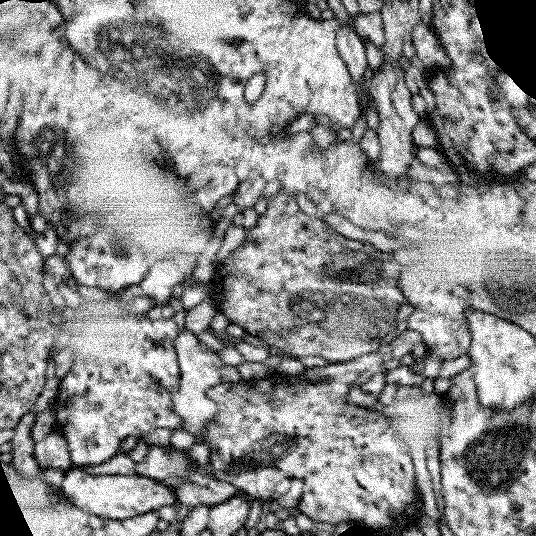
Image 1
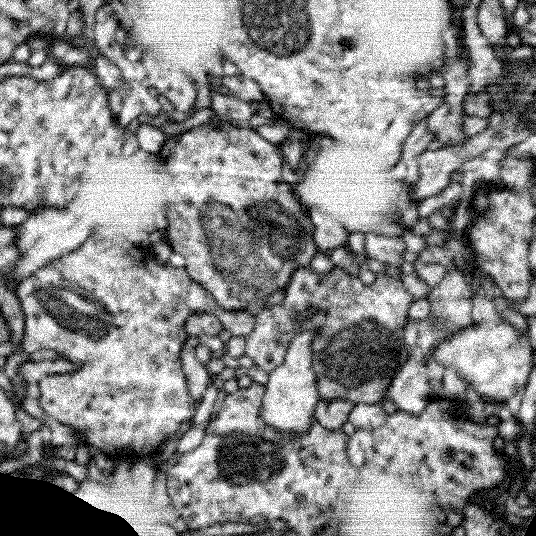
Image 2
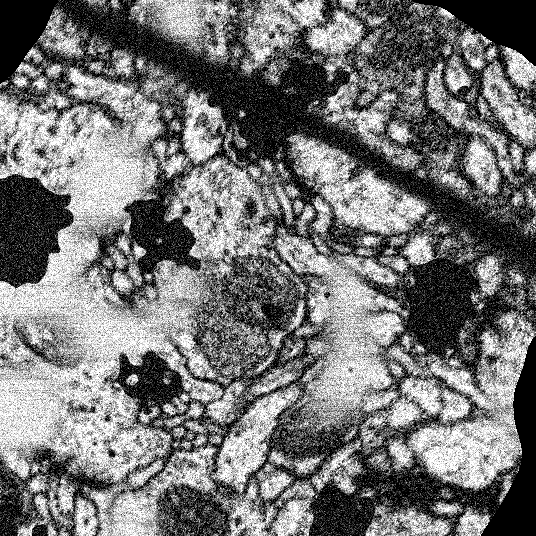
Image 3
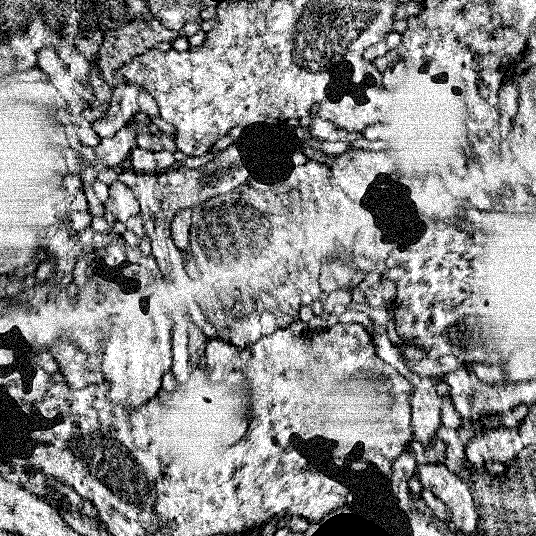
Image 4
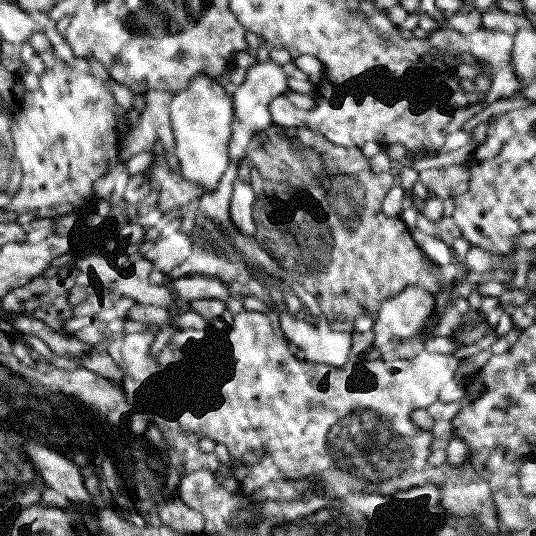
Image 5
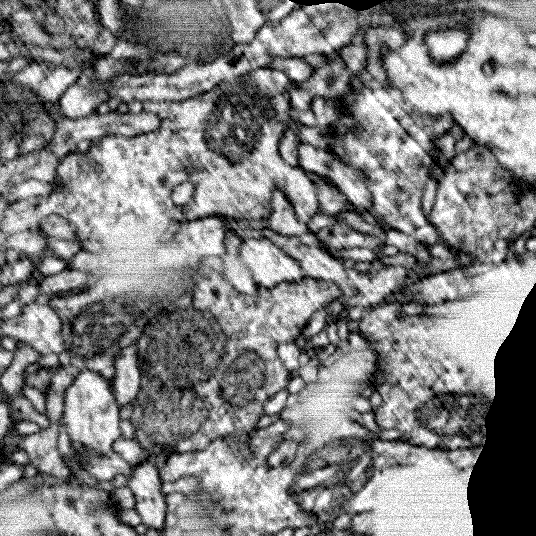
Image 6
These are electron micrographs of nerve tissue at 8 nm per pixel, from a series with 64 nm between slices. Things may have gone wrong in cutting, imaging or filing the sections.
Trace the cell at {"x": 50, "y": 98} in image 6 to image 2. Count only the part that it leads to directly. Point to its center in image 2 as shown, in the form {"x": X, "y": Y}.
{"x": 493, "y": 24}

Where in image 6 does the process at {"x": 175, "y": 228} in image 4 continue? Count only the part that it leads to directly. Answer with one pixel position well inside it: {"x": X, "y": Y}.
{"x": 127, "y": 375}

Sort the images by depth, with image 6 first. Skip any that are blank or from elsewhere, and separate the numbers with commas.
6, 5, 4, 3, 2, 1

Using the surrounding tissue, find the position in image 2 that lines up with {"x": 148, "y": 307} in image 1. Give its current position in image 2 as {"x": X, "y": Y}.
{"x": 116, "y": 109}

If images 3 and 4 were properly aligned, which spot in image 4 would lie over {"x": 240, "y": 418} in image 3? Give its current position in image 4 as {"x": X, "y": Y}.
{"x": 170, "y": 353}

